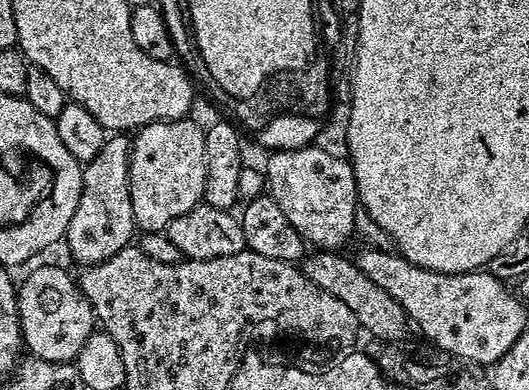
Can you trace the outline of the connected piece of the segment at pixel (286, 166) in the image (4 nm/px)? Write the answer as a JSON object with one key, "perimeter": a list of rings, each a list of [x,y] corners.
{"perimeter":[[[318,145],[293,149],[292,151],[272,151],[265,159],[265,183],[269,194],[289,217],[293,229],[301,233],[304,244],[320,251],[339,251],[347,243],[347,238],[355,235],[354,219],[360,209],[359,190],[350,162],[342,154],[334,155]]]}

